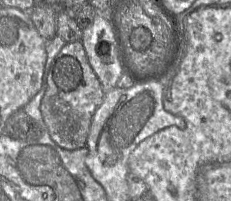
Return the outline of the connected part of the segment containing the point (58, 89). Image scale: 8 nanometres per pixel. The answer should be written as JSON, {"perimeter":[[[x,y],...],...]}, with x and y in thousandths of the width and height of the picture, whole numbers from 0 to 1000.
{"perimeter":[[[355,209],[286,214],[216,333],[208,428],[173,517],[221,692],[286,746],[368,731],[407,562],[446,493],[450,448],[381,308]]]}

